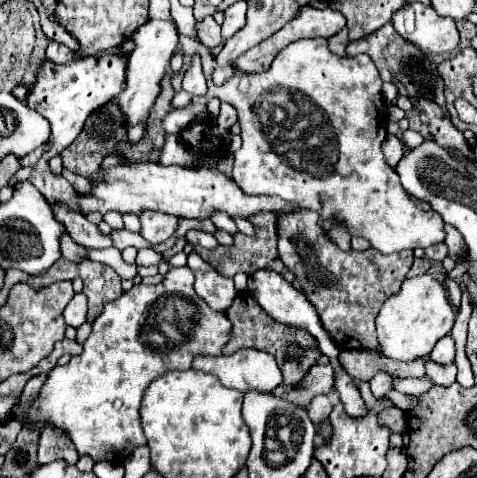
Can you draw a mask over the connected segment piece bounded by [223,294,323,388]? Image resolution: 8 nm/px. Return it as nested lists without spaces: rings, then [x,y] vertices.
[[[247,294],[235,296],[233,304],[227,308],[227,314],[233,322],[233,338],[225,346],[223,354],[233,354],[239,348],[255,348],[255,350],[263,350],[263,352],[273,354],[277,358],[277,364],[281,366],[285,386],[291,386],[291,388],[297,386],[307,376],[309,368],[313,364],[317,364],[317,360],[323,356],[319,350],[317,338],[313,338],[305,330],[289,328],[289,326],[275,322],[269,314],[263,312],[263,308],[257,304],[257,300],[253,296],[247,296]]]

